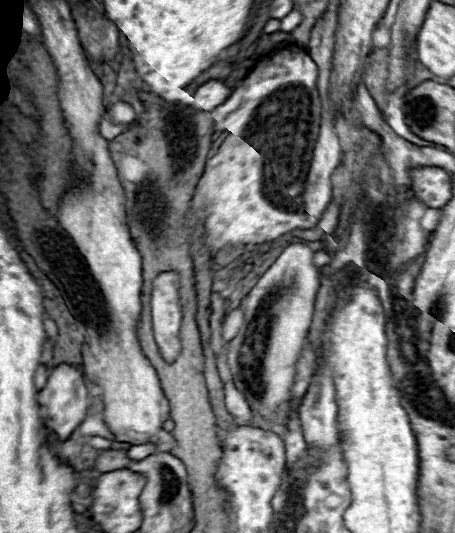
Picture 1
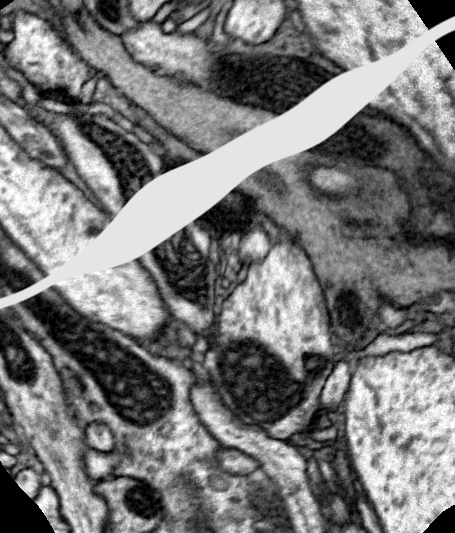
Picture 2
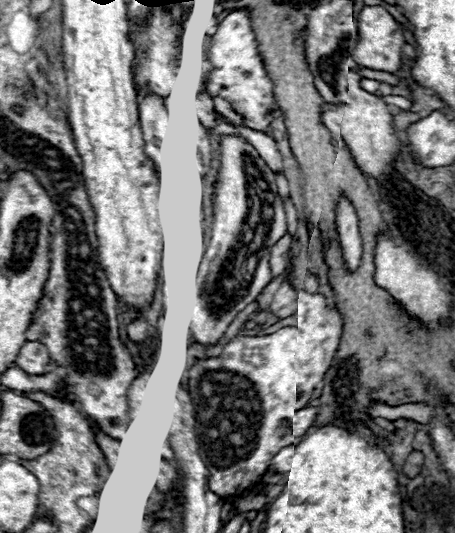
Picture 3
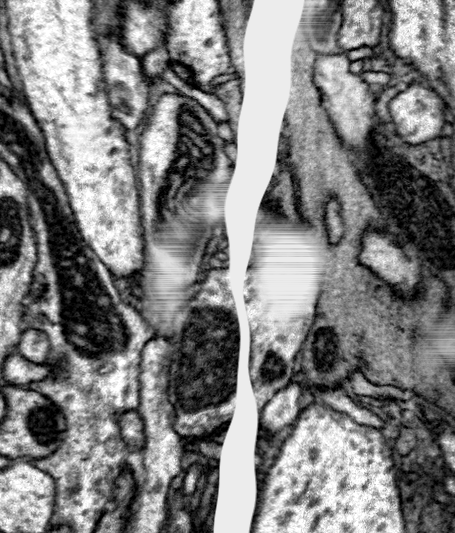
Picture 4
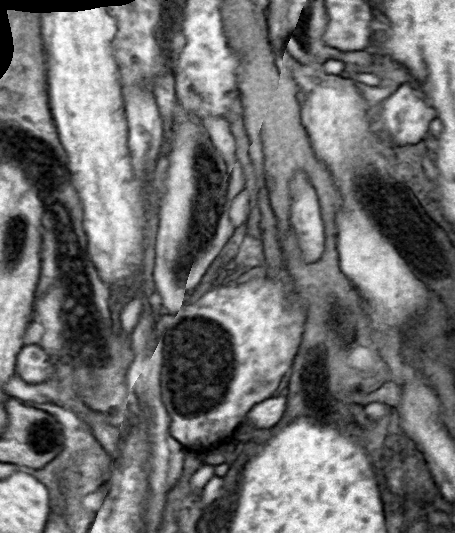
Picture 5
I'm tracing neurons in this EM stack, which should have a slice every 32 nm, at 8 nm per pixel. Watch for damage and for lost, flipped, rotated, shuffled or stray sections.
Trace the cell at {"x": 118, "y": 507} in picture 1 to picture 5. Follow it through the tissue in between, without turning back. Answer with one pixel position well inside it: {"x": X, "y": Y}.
{"x": 349, "y": 18}

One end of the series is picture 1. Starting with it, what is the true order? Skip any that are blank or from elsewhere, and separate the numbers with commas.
1, 5, 3, 4, 2

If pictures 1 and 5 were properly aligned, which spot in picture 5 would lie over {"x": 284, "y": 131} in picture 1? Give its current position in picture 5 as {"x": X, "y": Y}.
{"x": 194, "y": 370}

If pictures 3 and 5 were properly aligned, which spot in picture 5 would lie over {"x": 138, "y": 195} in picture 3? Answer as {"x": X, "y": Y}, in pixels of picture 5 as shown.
{"x": 122, "y": 191}

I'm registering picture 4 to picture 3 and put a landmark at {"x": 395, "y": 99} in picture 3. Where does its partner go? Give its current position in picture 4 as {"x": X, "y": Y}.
{"x": 377, "y": 74}

